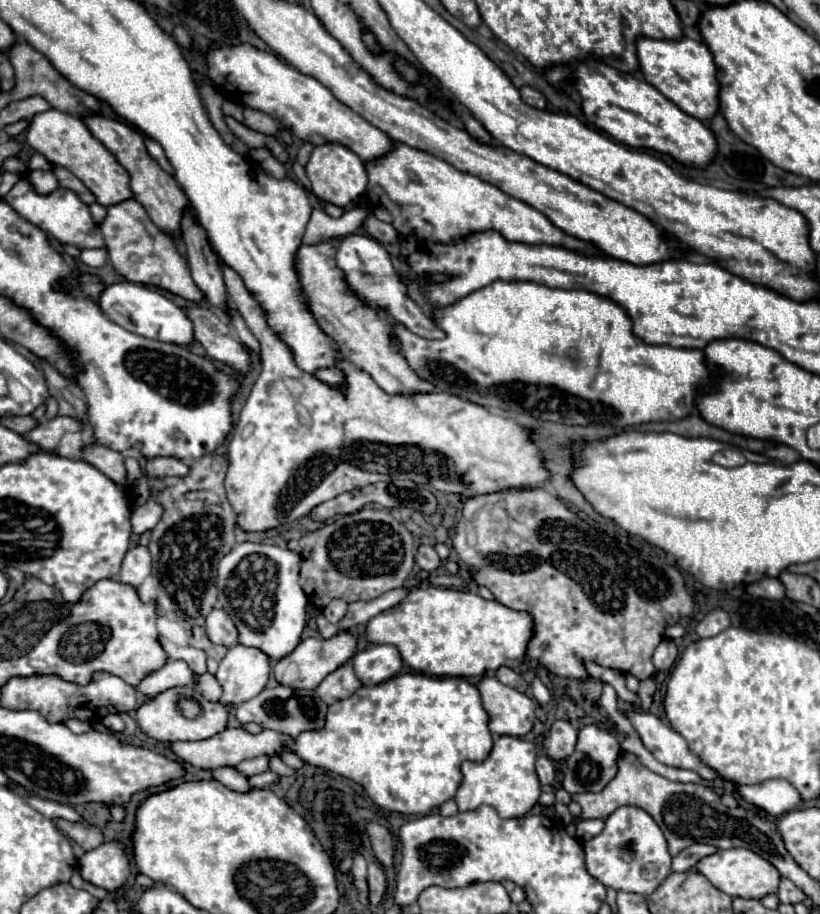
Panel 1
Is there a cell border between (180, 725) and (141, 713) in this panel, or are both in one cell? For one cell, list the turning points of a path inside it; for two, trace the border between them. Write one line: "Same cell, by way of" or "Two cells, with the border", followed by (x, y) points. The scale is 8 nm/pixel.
Same cell, by way of (160, 717)

